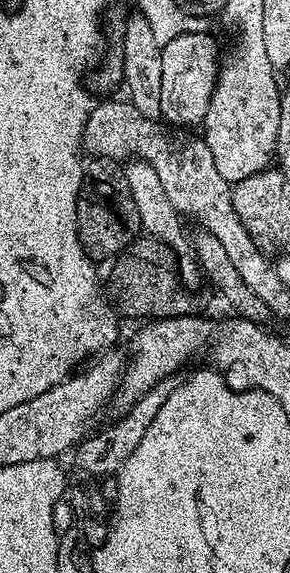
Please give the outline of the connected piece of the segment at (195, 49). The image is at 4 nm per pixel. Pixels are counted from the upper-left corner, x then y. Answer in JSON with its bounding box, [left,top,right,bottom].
[160,31,220,126]

